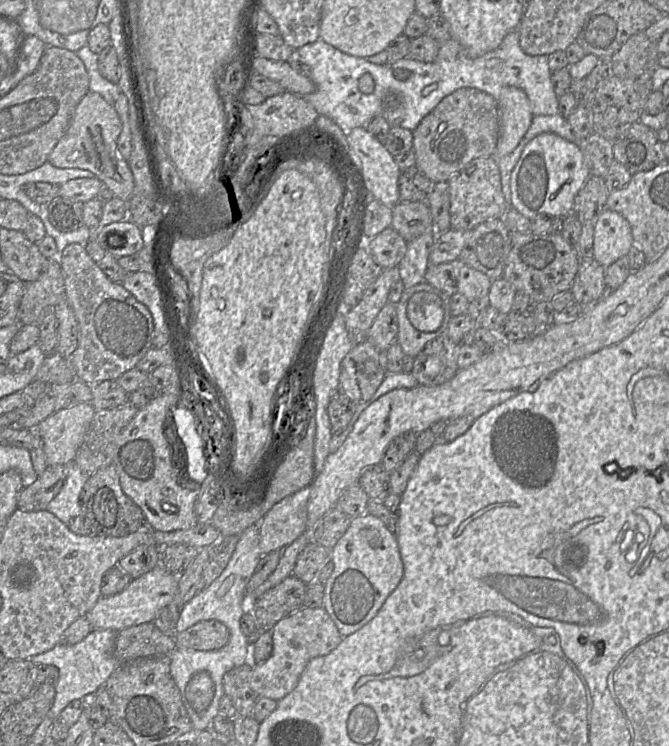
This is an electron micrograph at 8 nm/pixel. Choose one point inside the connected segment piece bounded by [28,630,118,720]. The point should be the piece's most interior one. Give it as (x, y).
(84, 667)

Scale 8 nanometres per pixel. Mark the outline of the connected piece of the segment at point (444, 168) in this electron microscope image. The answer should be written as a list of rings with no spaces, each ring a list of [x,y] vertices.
[[[477,88],[457,89],[444,97],[413,130],[416,166],[433,183],[448,182],[472,160],[494,156],[498,138],[498,100]]]

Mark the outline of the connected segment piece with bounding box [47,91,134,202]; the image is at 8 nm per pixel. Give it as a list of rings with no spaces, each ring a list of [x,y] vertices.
[[[89,91],[78,103],[70,124],[48,156],[48,162],[57,168],[78,168],[91,171],[114,194],[124,202],[133,195],[134,178],[125,159],[117,151],[117,141],[122,130],[122,122],[113,104],[108,103],[99,93]]]

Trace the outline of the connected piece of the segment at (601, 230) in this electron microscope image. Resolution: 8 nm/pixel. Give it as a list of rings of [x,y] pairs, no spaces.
[[[604,209],[594,221],[593,259],[606,268],[627,256],[633,246],[632,228],[627,219]]]

